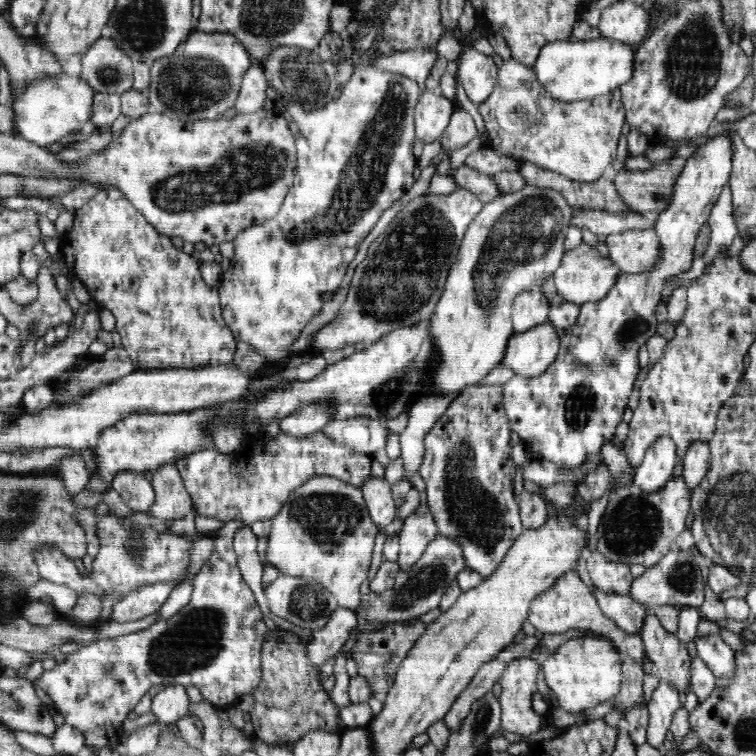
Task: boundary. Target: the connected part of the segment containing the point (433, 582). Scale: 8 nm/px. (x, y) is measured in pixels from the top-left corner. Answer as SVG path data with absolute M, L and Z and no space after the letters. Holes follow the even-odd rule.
M439 535L426 548L424 555L410 570L398 570L395 586L382 595L370 592L369 603L365 609L356 606L355 612L363 622L397 623L426 614L439 606L442 591L457 581L458 572L467 568L465 558L462 557L461 546L448 537ZM359 615L359 616L358 616Z

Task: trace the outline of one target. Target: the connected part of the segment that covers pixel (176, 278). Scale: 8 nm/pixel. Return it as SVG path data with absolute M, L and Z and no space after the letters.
M99 190L84 206L74 212L72 228L60 238L66 256L65 266L74 270L82 284L90 290L104 310L114 317L121 343L136 370L196 369L206 365L227 365L235 360L236 339L221 314L219 290L208 286L202 278L199 264L202 260L184 253L181 246L174 246L166 233L155 226L136 210L134 203L122 190Z

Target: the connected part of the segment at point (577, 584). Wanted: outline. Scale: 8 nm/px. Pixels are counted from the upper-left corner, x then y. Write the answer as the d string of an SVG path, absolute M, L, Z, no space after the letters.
M576 572L565 574L550 590L540 596L536 596L535 600L531 602L528 620L534 628L543 632L544 635L572 633L576 629L582 629L582 631L590 629L592 632L604 635L614 642L622 656L632 657L640 666L643 664L645 646L641 635L628 634L625 630L616 626L616 623L602 612L596 597L592 596L586 584L582 582Z

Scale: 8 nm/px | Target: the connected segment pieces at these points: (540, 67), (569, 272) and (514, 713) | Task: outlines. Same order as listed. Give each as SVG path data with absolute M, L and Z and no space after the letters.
M599 37L590 40L570 40L565 42L546 43L541 48L537 62L534 63L534 77L542 88L546 88L552 98L562 102L576 102L598 99L610 95L612 90L620 89L621 84L628 83L632 74L635 58L635 47L622 42Z
M582 242L572 250L563 252L562 262L552 275L556 292L564 300L580 306L584 302L596 302L597 299L604 298L621 273L610 257L602 256L596 246Z
M516 658L505 666L500 677L502 685L501 728L528 736L540 730L540 716L533 707L532 697L537 691L536 678L541 661Z

